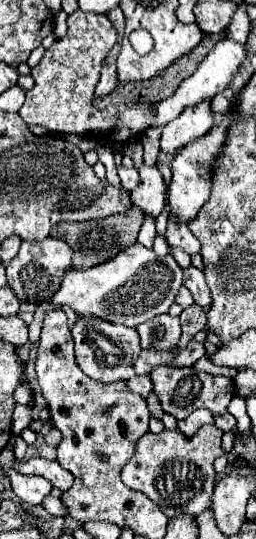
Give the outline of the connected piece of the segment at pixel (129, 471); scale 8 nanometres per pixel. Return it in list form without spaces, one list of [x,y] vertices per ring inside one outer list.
[[[215,423],[203,425],[193,437],[185,437],[179,429],[165,429],[157,435],[145,433],[135,443],[135,453],[129,463],[125,463],[121,479],[127,487],[137,489],[153,499],[169,519],[181,513],[199,515],[201,511],[211,507],[213,487],[217,479],[213,461],[225,455],[221,437],[223,431]]]

